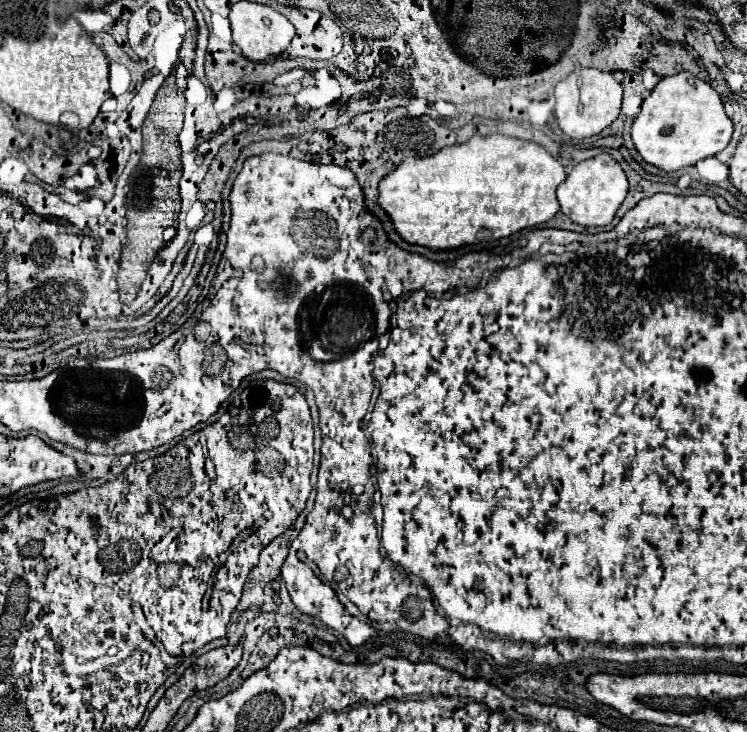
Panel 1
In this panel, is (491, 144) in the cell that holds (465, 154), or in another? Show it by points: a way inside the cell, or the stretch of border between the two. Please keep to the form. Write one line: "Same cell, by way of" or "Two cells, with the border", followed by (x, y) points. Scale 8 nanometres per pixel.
Same cell, by way of (478, 154)

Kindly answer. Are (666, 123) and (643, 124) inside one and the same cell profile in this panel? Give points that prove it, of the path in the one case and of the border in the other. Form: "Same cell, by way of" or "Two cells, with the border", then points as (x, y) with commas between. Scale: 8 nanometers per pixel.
Same cell, by way of (653, 127)

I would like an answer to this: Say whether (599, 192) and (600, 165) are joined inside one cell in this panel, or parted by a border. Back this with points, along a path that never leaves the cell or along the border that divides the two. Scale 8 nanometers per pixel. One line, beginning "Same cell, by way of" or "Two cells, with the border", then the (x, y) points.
Same cell, by way of (596, 179)

